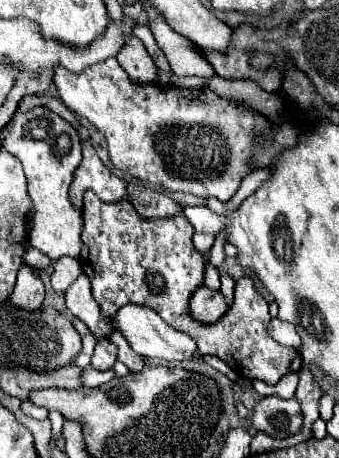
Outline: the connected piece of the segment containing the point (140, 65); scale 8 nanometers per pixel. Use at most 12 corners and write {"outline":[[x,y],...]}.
{"outline":[[129,36],[117,60],[133,82],[159,80],[143,42]]}

